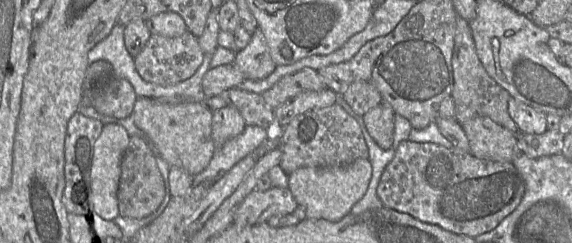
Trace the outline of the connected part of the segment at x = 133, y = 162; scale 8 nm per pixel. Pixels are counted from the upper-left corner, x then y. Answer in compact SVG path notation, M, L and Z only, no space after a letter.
M130 136L121 161L121 176L118 188L120 216L142 219L155 212L165 196L165 183L157 166L156 158L146 143L139 136Z

